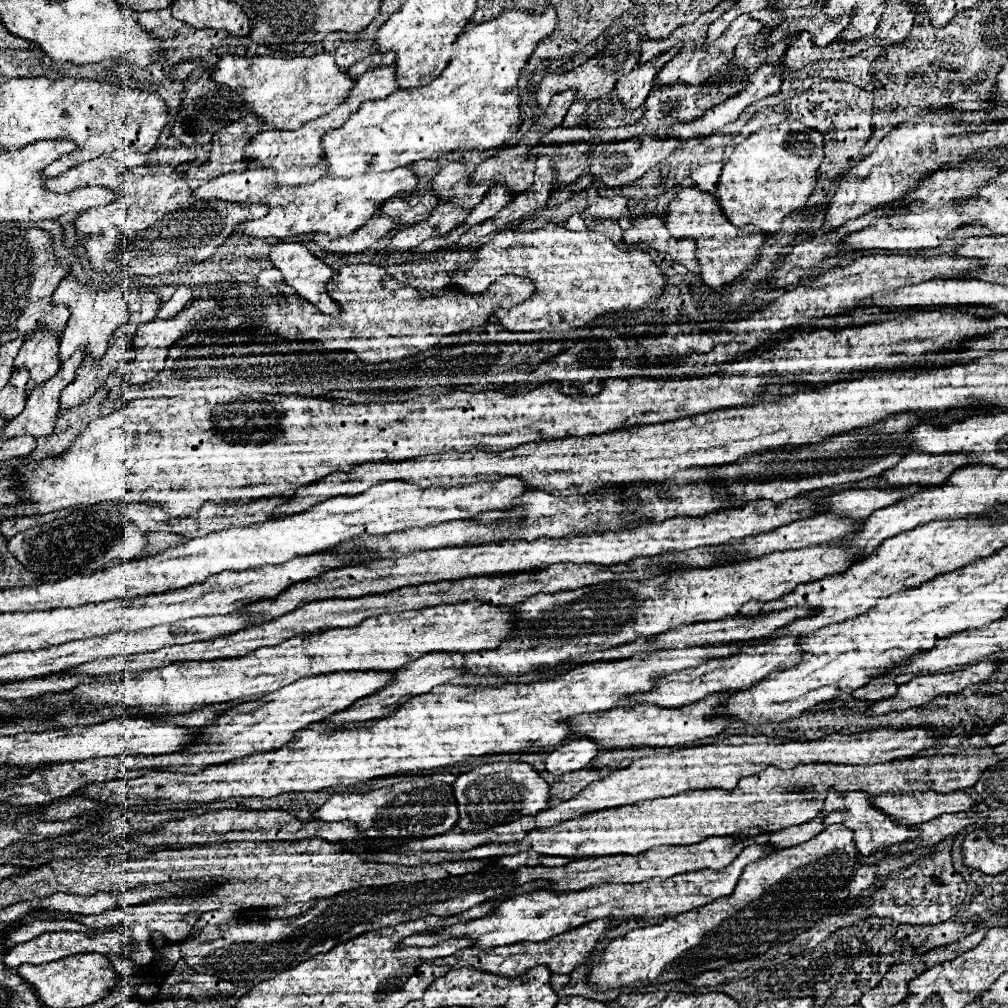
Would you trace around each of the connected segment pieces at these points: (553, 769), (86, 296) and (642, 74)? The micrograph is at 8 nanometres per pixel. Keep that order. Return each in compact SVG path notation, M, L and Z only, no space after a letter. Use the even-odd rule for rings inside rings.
M565 740L563 744L557 744L545 760L545 770L551 774L569 774L575 770L583 770L595 756L597 756L597 746L593 740Z
M73 274L61 280L59 288L53 294L53 304L65 304L71 310L71 318L67 322L67 328L63 332L61 346L59 346L61 362L67 360L81 346L85 348L85 354L89 354L91 358L101 358L107 350L107 340L111 338L111 334L121 324L125 324L129 317L127 300L121 288L111 286L109 290L91 290L89 286L83 286Z
M669 50L665 54L661 54L659 60L651 60L651 62L643 62L639 64L633 72L629 72L627 76L621 76L617 82L617 96L621 100L621 104L625 108L639 108L645 104L647 94L653 90L655 86L655 78L657 72L665 66L665 62L669 62L673 56L677 54L677 50Z

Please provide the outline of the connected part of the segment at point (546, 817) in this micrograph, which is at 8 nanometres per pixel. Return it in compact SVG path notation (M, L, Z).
M879 728L869 730L861 734L841 736L833 734L823 740L779 740L779 738L767 738L767 736L721 736L717 737L705 746L690 746L673 750L669 754L653 754L639 760L633 760L627 768L615 770L603 780L591 782L583 792L573 796L571 800L565 800L557 806L549 806L537 816L521 816L521 820L485 828L485 830L459 830L451 828L449 832L443 832L439 836L413 840L405 846L391 848L393 852L409 850L409 852L421 852L421 850L471 850L473 846L481 846L487 842L515 842L521 840L527 832L535 828L549 828L565 820L573 820L577 816L583 816L587 812L607 810L615 806L625 804L637 804L643 800L663 798L663 796L675 796L685 790L705 790L705 788L723 788L723 790L735 790L737 782L745 776L759 774L767 766L777 768L795 768L799 764L811 764L811 762L831 762L831 764L879 764L889 762L897 758L909 758L917 754L923 748L931 748L941 738L935 738L929 728Z

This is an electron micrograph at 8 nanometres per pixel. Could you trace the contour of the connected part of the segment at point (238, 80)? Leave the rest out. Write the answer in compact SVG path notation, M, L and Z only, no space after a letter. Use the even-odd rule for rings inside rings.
M329 52L315 56L299 58L241 58L241 56L221 56L215 64L213 80L217 84L227 84L235 90L241 90L243 100L261 116L267 128L277 130L295 130L301 124L331 112L345 96L349 96L355 80L335 64L335 58Z

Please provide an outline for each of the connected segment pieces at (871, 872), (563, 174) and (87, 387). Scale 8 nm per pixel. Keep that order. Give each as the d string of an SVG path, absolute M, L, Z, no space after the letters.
M863 864L863 866L859 866L859 870L857 870L857 874L851 878L851 882L849 882L849 888L847 888L847 894L849 896L861 896L861 894L865 894L869 888L873 888L873 884L875 884L875 874L877 874L877 866L867 866L867 864Z
M575 140L571 144L563 144L563 146L535 146L531 150L531 154L547 154L557 162L557 174L559 174L559 182L573 182L577 176L587 174L591 160L589 160L589 152L593 150L591 142L583 142L583 140Z
M111 354L101 360L91 360L89 356L83 358L81 366L77 368L75 380L61 392L61 408L63 410L73 408L95 394L95 390L111 374L111 358L113 358Z

